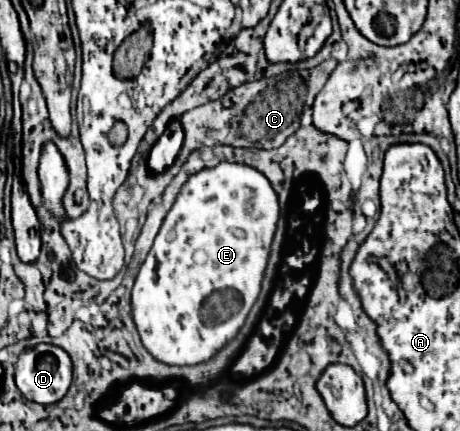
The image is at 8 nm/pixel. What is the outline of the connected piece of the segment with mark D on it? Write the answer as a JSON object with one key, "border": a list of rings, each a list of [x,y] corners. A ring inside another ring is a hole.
{"border":[[[38,344],[20,354],[16,362],[16,386],[22,396],[38,404],[54,404],[62,400],[72,384],[72,360],[70,356],[52,344]]]}

